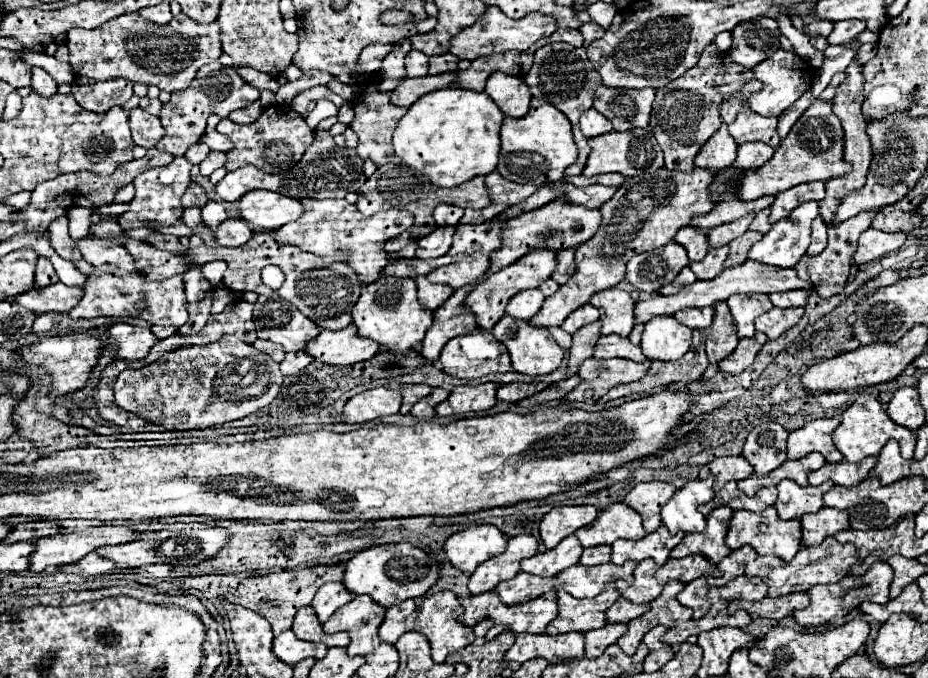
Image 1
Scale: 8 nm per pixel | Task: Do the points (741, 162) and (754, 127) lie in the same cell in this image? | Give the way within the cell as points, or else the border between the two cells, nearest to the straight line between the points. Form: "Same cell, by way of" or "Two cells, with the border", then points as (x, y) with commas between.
Two cells, with the border (738, 145), (742, 145), (743, 143), (749, 141), (763, 141), (763, 143), (767, 143), (767, 145), (770, 145), (771, 147), (775, 148)

